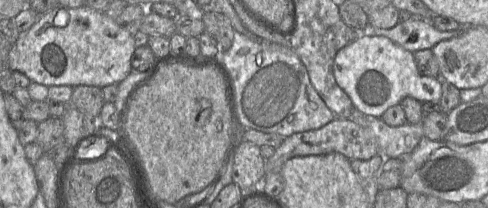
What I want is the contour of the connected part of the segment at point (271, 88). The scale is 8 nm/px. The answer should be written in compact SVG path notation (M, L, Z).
M235 31L231 48L221 51L220 56L232 77L237 112L246 128L289 137L319 129L337 118L314 89L306 67L288 45L254 40Z

